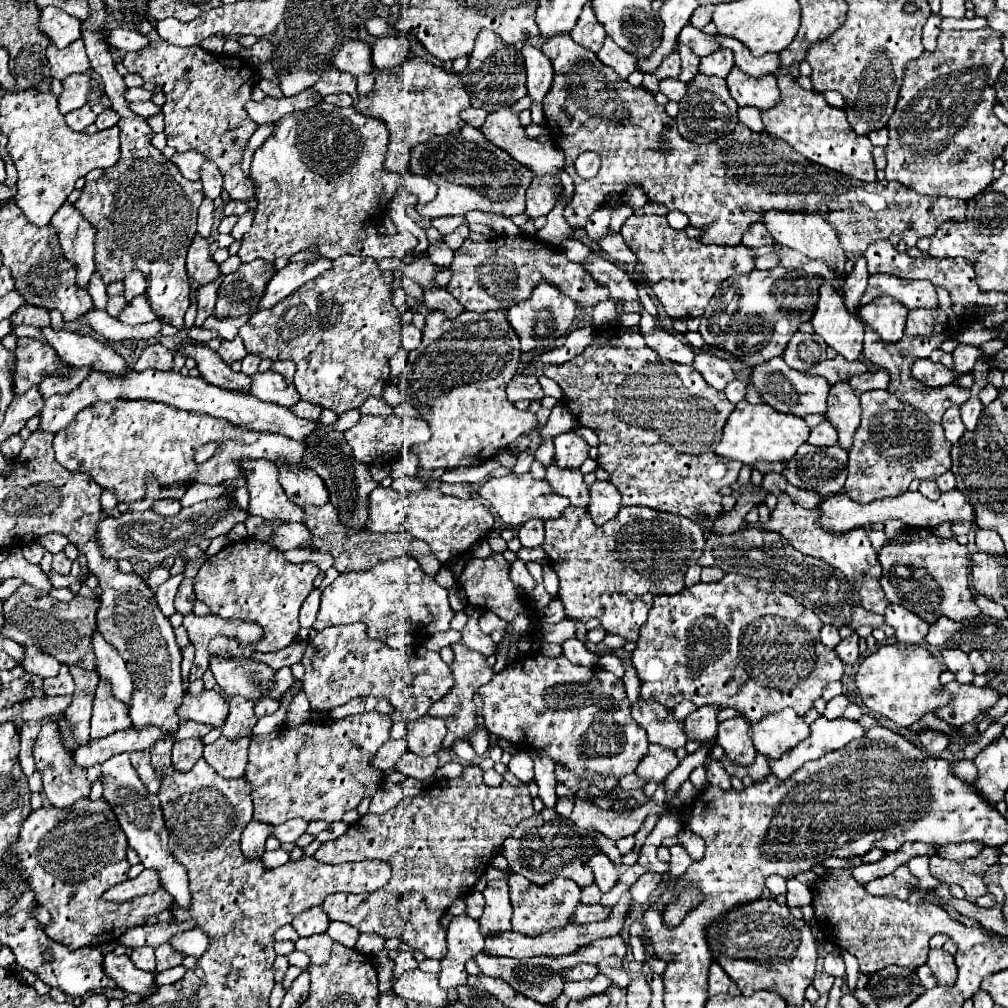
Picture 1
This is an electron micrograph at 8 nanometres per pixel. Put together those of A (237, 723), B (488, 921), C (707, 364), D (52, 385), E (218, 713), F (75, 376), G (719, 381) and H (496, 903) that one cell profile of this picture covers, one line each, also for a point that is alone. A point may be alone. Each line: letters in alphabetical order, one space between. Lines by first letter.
A
B H
C G
D F
E

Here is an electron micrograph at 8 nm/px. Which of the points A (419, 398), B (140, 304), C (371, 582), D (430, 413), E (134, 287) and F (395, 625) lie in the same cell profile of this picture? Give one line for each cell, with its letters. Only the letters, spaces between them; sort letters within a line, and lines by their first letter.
A D
B
C F
E

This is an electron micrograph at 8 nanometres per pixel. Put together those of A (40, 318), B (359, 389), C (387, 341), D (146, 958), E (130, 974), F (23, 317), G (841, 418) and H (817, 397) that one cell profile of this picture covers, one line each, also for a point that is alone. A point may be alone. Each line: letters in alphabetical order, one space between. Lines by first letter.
A F
B C
D
E
G
H

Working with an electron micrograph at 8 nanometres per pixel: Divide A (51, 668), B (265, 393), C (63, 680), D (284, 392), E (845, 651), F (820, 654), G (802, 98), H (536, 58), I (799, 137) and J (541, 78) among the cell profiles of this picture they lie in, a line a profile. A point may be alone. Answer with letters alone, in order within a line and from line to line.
A
B D
C
E
F
G I
H J

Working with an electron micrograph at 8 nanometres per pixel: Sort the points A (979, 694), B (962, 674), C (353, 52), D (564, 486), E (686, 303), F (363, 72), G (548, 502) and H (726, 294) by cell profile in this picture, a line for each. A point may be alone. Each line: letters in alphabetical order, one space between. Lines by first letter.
A
B
C F
D
E
G
H

